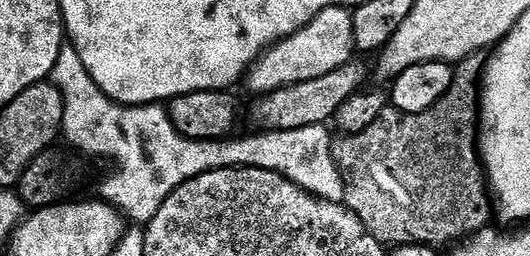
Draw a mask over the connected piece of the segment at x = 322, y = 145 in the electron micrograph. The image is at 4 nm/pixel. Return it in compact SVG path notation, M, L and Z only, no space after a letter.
M322 125L266 131L266 136L271 140L271 154L263 154L263 162L255 162L252 167L272 170L285 176L302 190L308 190L310 194L316 194L330 202L342 203L347 196L347 184L335 163L333 137L327 129L326 125Z

